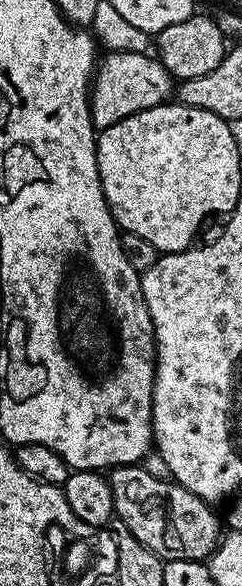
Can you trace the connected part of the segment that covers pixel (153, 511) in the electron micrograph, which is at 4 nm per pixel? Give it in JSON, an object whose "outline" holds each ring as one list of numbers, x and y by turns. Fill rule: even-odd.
{"outline":[[140,464,115,465,108,470,109,486,111,487,111,499,113,500,113,512,116,520,122,521,156,557,162,561,205,561,217,547,217,542,223,536,223,521,215,512,213,506,208,505,199,495,187,491,176,481,170,479,155,479,155,475,147,475,147,471]]}

